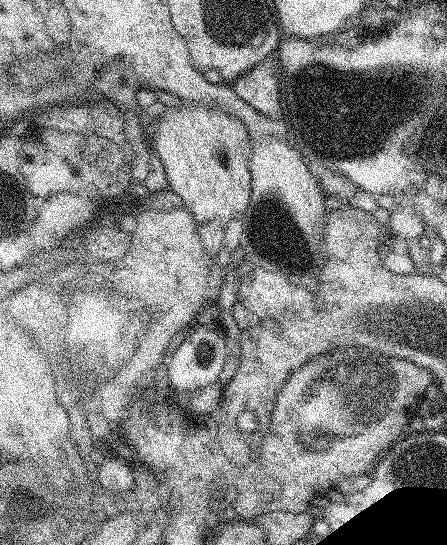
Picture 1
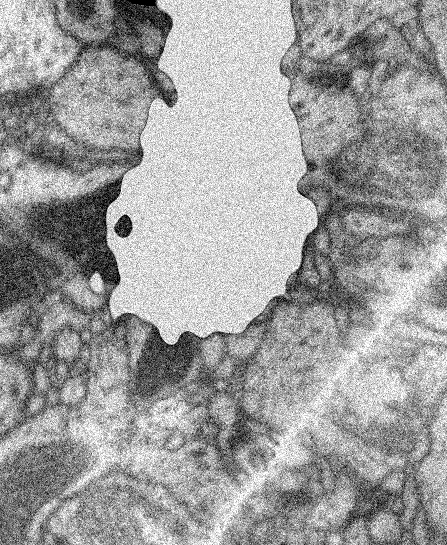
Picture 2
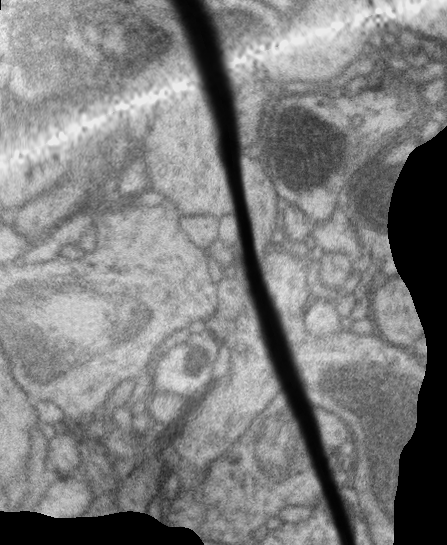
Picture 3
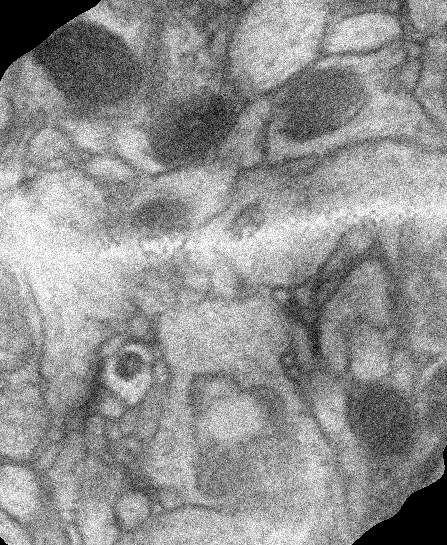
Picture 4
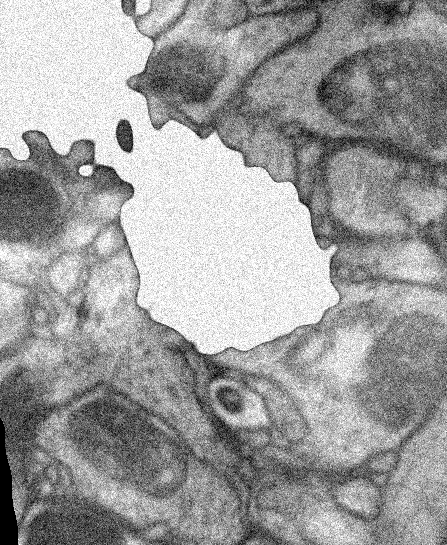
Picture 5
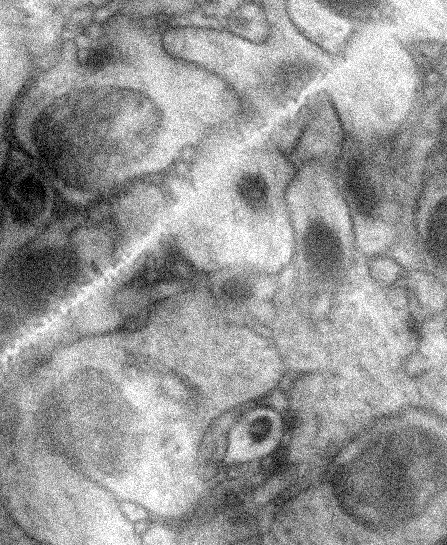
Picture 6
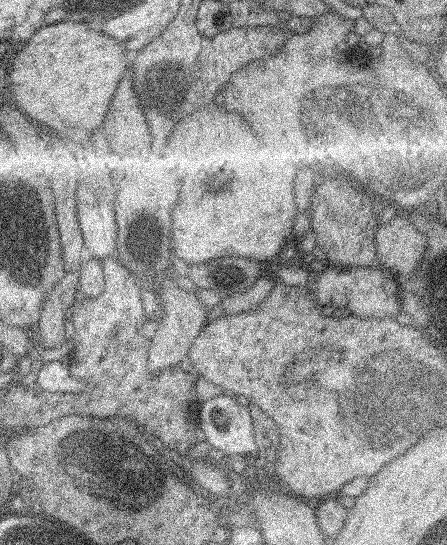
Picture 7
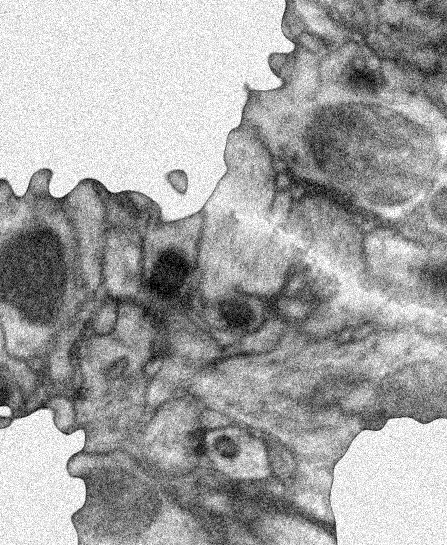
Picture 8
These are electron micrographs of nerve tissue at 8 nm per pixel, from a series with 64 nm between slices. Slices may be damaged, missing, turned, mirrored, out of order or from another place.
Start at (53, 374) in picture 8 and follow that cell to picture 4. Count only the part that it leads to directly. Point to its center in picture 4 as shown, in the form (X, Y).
(51, 143)

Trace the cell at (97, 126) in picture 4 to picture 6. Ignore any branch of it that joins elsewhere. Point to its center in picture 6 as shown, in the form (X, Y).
(408, 175)

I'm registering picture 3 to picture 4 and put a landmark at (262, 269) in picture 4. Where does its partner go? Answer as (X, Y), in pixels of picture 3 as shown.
(187, 189)

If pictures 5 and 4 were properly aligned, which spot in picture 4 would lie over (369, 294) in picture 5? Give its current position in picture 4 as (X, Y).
(286, 395)

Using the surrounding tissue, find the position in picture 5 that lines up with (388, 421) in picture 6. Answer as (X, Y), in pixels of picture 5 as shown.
(119, 397)

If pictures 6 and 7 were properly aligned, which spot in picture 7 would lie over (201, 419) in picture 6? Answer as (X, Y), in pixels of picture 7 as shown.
(274, 405)

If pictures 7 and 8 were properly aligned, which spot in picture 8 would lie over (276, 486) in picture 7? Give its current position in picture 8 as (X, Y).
(297, 514)

